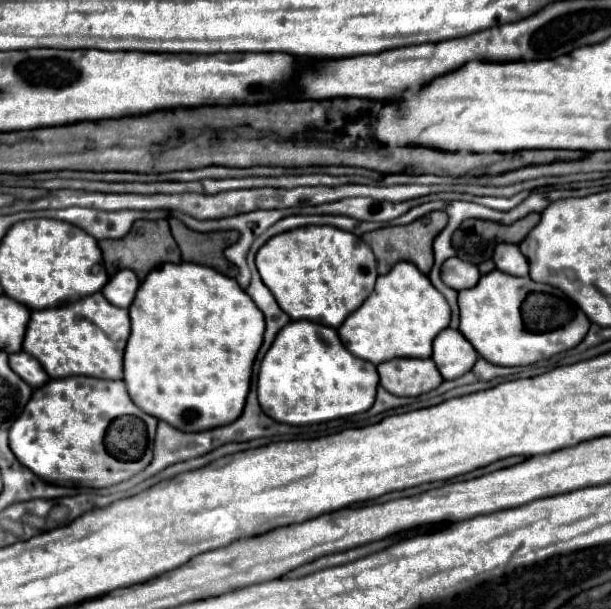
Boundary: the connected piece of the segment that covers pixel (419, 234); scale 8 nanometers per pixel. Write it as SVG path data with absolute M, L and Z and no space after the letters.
M433 211L409 225L403 227L383 227L371 233L361 235L361 239L373 249L375 257L377 257L377 273L385 275L391 271L391 267L399 261L409 261L413 263L421 273L429 273L433 267L433 239L435 235L447 225L447 215L443 211Z

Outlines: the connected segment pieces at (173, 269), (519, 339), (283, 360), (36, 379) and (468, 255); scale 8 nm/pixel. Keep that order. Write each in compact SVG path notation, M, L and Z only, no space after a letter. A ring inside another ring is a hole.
M165 263L157 269L153 269L145 281L139 285L139 291L135 295L132 304L129 307L129 316L131 321L131 333L129 343L125 347L125 385L127 391L133 399L133 403L137 403L143 411L147 411L149 415L155 415L157 419L167 421L169 425L173 425L179 431L203 431L215 425L223 425L229 423L233 419L237 419L245 407L245 397L249 391L249 379L251 379L251 367L255 361L255 355L261 347L263 341L263 313L259 311L259 307L255 307L255 303L251 303L251 297L237 285L235 279L225 277L223 273L205 267L205 265L197 265L197 263Z
M497 269L487 275L481 275L475 287L459 291L459 309L461 309L459 331L475 347L479 357L483 357L493 365L505 365L505 367L531 365L541 359L549 359L557 353L569 351L583 341L591 325L585 313L559 289L545 283L535 283L529 277L511 277Z
M291 321L265 353L259 369L259 405L273 421L287 425L315 425L367 411L375 401L377 369L373 363L353 357L333 327L307 321Z
M19 351L19 353L9 355L9 365L33 389L37 389L37 387L41 387L43 383L49 381L49 375L43 371L41 363L35 357L27 355L25 351Z
M531 213L525 219L519 219L513 225L501 225L495 221L481 221L481 219L467 219L461 227L453 233L453 247L457 257L469 263L483 263L493 257L493 251L499 243L521 243L527 233L539 223L541 215Z

